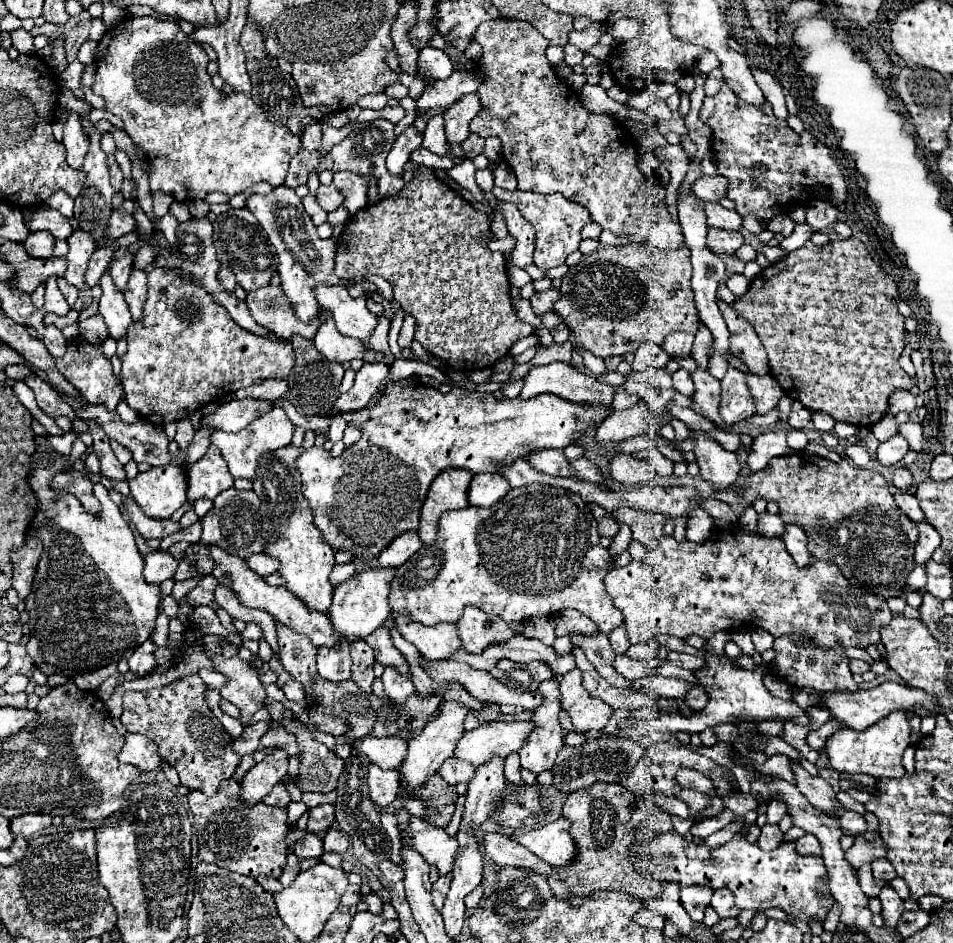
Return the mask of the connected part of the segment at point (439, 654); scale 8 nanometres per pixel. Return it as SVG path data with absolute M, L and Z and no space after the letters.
M391 613L391 617L393 623L397 625L397 631L409 643L417 645L419 653L425 659L433 661L447 659L461 647L461 639L453 623L439 623L433 627L425 627L417 625L417 621L411 621L409 613Z

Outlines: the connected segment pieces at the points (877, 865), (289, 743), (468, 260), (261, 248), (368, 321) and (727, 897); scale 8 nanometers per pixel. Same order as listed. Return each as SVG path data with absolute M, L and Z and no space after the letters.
M886 858L873 861L871 866L874 878L878 881L891 881L897 876L893 865Z
M279 727L279 729L269 729L269 731L261 737L261 745L263 745L263 747L281 747L281 749L285 749L289 755L297 755L297 741L295 741L295 737L293 737L287 729L283 729L283 727Z
M419 167L415 173L413 173L413 179L405 183L405 187L393 195L393 197L387 197L387 199L379 199L377 203L373 205L367 205L363 207L361 211L357 211L355 215L351 215L351 219L345 223L345 229L341 233L341 237L337 239L337 265L335 265L335 275L341 277L341 279L353 279L353 277L367 277L367 275L379 275L383 279L387 279L393 287L393 297L395 301L403 307L405 313L411 313L415 317L415 339L437 359L445 361L447 365L451 365L453 369L459 369L459 371L465 371L465 373L471 373L471 371L477 371L477 369L487 369L487 367L493 367L495 361L501 361L509 349L513 347L515 341L519 341L521 337L529 337L533 333L533 327L529 323L523 323L513 305L511 305L511 297L509 297L509 279L507 279L507 269L505 269L505 255L501 251L493 253L489 247L487 247L487 241L483 239L485 233L489 233L489 223L485 219L485 213L483 211L477 211L471 203L467 203L457 191L453 191L445 181L441 181L433 169L429 167Z
M229 209L227 213L219 215L213 223L213 241L219 261L229 263L233 267L237 283L245 291L255 291L259 287L269 285L273 273L277 271L277 251L273 249L273 245L269 245L265 231L249 209Z
M315 285L313 295L319 307L333 315L333 321L343 335L367 341L377 327L377 317L369 313L365 297L351 299L343 285Z
M717 889L717 891L713 891L711 907L717 911L717 915L719 915L721 919L737 917L737 915L739 915L739 909L737 909L737 905L735 905L733 893L729 893L729 889Z

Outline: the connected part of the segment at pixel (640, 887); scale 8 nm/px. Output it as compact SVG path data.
M595 783L573 793L567 793L563 817L571 821L571 835L577 843L577 859L571 865L557 867L547 879L551 893L557 899L567 895L589 895L595 891L623 891L639 899L651 899L663 891L663 883L637 873L629 855L629 845L639 837L673 829L671 815L657 803L635 797L619 783Z

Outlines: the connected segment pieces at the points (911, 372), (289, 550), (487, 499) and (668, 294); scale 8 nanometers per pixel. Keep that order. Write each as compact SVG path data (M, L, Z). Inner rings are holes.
M905 332L905 349L899 359L900 365L903 368L903 370L912 378L914 379L916 377L916 371L914 368L914 365L911 361L911 353L912 348L909 341L909 335L907 332Z
M287 445L285 449L261 455L261 461L257 463L257 477L253 479L253 491L261 497L265 553L281 561L279 575L285 577L287 589L305 601L311 611L325 613L333 597L329 573L333 569L335 551L321 541L321 533L313 523L313 511L301 493L301 475L295 465L301 451L305 449Z
M479 473L469 485L467 501L475 507L489 507L509 493L509 483L499 473Z
M637 245L625 247L599 247L593 253L585 255L577 265L569 267L567 275L561 279L561 299L553 305L553 313L561 317L561 321L573 331L575 343L591 351L595 357L607 359L615 355L635 353L641 343L653 341L657 345L673 331L697 333L699 317L695 311L693 289L691 289L691 261L689 249L681 247L677 251L649 251Z

